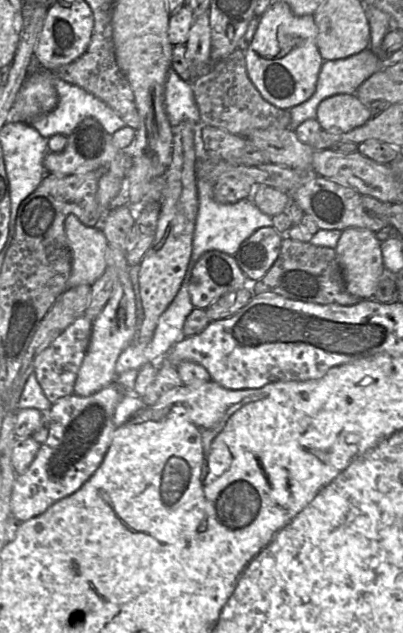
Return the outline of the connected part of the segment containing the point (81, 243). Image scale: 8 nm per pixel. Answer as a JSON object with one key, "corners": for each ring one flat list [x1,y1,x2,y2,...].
{"corners":[[73,214,65,220,65,233,70,246,72,266,67,289,92,286,107,268,105,252,108,242,99,227,87,227]]}

